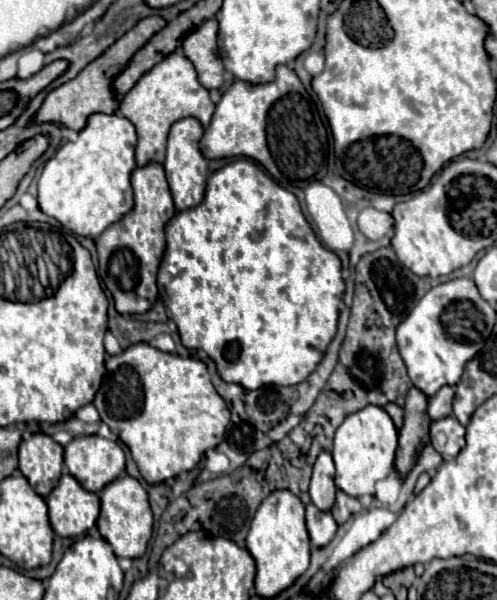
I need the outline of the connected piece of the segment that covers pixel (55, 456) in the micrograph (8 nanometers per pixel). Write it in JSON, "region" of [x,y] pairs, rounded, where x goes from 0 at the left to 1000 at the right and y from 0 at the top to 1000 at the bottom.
{"region":[[[62,725],[38,742],[38,785],[74,825],[95,828],[127,788],[127,745],[99,725]]]}

